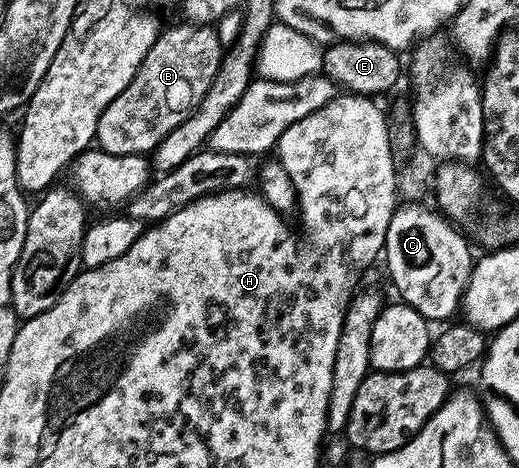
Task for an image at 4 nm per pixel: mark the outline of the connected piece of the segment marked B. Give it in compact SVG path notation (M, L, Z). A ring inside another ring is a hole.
M180 24L158 36L131 83L101 112L95 141L105 153L152 154L157 144L186 121L207 95L222 61L222 34L208 25Z

